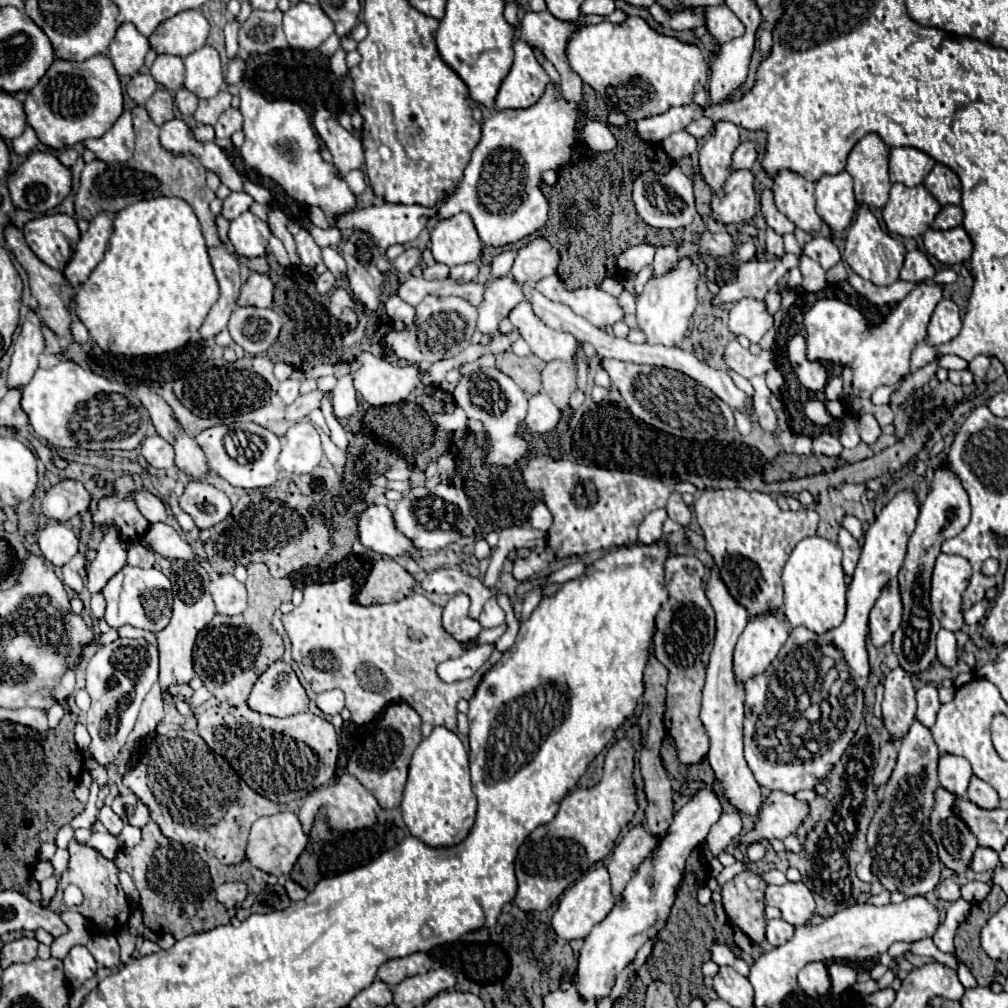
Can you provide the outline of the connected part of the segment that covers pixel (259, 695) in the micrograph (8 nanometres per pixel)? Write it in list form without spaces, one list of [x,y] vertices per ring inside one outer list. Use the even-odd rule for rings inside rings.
[[[281,660],[271,664],[257,680],[251,696],[249,708],[269,716],[293,716],[305,712],[309,698],[305,688],[297,680],[293,668]]]

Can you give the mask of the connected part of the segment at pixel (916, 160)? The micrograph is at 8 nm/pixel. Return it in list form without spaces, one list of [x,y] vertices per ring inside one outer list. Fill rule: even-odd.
[[[891,148],[891,158],[889,158],[889,174],[891,182],[901,182],[905,186],[919,186],[923,184],[925,176],[931,172],[935,166],[935,160],[917,150],[917,148]]]

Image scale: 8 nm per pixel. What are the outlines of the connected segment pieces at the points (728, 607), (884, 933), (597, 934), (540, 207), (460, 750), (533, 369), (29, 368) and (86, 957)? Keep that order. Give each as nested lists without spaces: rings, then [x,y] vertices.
[[[715,566],[711,568],[711,576],[707,580],[705,594],[715,610],[717,618],[717,632],[715,642],[711,650],[711,658],[707,664],[707,678],[703,686],[703,702],[701,702],[701,722],[709,734],[711,748],[707,752],[707,760],[715,772],[715,778],[721,784],[723,798],[735,806],[737,812],[743,812],[747,816],[757,816],[761,808],[761,788],[755,782],[751,770],[747,768],[747,762],[743,758],[743,684],[735,680],[733,674],[733,648],[737,644],[737,638],[747,626],[747,610],[741,604],[735,604],[731,600],[731,594],[727,592],[727,586],[723,580],[719,580],[719,572],[715,572]]]
[[[925,896],[905,898],[901,904],[869,906],[855,904],[839,910],[819,926],[797,928],[795,936],[777,948],[765,952],[751,966],[749,980],[755,988],[755,1006],[773,1006],[797,986],[799,970],[817,960],[863,960],[887,952],[893,942],[915,942],[931,938],[939,926],[939,910]]]
[[[701,788],[699,794],[689,798],[689,802],[675,812],[673,822],[663,838],[659,838],[657,848],[653,854],[643,860],[637,868],[637,874],[629,880],[621,896],[617,898],[613,910],[607,918],[589,932],[585,944],[579,952],[579,966],[577,966],[577,990],[585,1000],[601,1000],[611,994],[615,984],[615,972],[621,972],[637,954],[637,950],[667,924],[671,906],[677,898],[677,888],[683,878],[685,860],[695,846],[705,842],[709,828],[721,816],[721,802],[713,794],[711,788]]]
[[[549,82],[543,96],[531,108],[519,110],[499,110],[483,122],[483,136],[477,148],[473,150],[471,162],[465,168],[461,186],[445,200],[445,206],[437,210],[437,220],[451,218],[459,212],[467,212],[479,232],[479,238],[487,246],[507,246],[525,236],[533,234],[547,222],[547,198],[541,192],[543,172],[557,170],[569,162],[573,142],[575,142],[575,122],[577,122],[577,104],[563,98],[559,84]]]
[[[437,726],[421,740],[409,764],[401,812],[410,834],[427,846],[453,846],[467,836],[475,822],[477,800],[471,790],[467,750],[455,732]]]
[[[505,352],[497,356],[495,366],[507,374],[509,378],[515,380],[515,384],[519,384],[519,388],[523,388],[525,394],[533,396],[541,390],[541,380],[539,380],[539,372],[543,370],[545,362],[539,360],[535,354],[529,354],[525,358],[515,356],[513,352]]]
[[[31,310],[15,342],[11,364],[7,370],[7,388],[23,388],[27,382],[31,382],[31,376],[37,370],[37,358],[43,348],[45,342],[41,334],[41,318],[37,312]]]
[[[73,946],[63,962],[65,962],[65,978],[71,988],[79,988],[97,970],[97,962],[85,946]]]

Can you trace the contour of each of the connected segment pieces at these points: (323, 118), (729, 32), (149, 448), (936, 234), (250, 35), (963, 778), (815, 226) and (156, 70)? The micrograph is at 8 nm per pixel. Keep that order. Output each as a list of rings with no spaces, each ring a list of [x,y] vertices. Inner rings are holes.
[[[317,110],[313,116],[313,126],[317,134],[327,144],[329,152],[333,154],[333,166],[339,172],[339,178],[345,178],[347,172],[361,168],[365,162],[361,140],[351,136],[345,128],[339,126],[337,118],[333,118],[327,110]]]
[[[707,6],[707,30],[715,36],[719,44],[725,44],[727,40],[743,36],[745,28],[743,22],[725,6]]]
[[[149,436],[141,442],[141,456],[153,468],[171,468],[173,466],[173,448],[161,436]]]
[[[957,226],[951,230],[927,230],[925,248],[939,262],[949,266],[963,264],[973,252],[971,238],[963,226]]]
[[[253,10],[239,28],[239,46],[249,54],[267,54],[271,50],[287,48],[281,24],[281,10],[265,12]]]
[[[955,754],[939,756],[939,782],[945,790],[957,796],[967,796],[967,786],[971,776],[973,776],[971,764],[967,764],[963,756],[955,756]]]
[[[781,172],[773,184],[775,206],[797,228],[805,232],[819,232],[823,220],[815,212],[813,184],[795,172]]]
[[[161,54],[155,58],[151,66],[151,76],[157,84],[161,84],[167,90],[179,90],[185,80],[185,66],[183,58]]]

